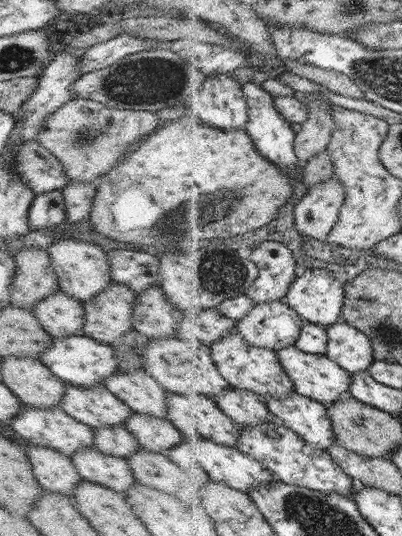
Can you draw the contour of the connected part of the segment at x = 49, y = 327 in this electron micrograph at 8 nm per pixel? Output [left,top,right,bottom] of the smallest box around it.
[34,289,84,339]

